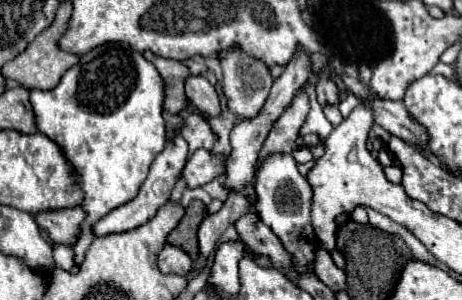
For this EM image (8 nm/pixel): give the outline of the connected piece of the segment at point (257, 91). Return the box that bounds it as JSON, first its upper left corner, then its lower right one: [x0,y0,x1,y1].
[220,49,274,119]

